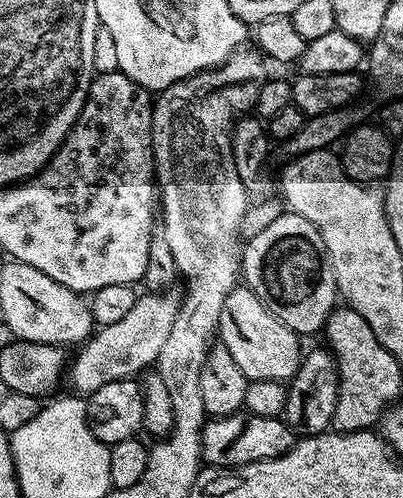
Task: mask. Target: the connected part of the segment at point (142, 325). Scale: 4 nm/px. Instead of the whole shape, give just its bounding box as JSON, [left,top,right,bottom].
[70,288,181,396]

